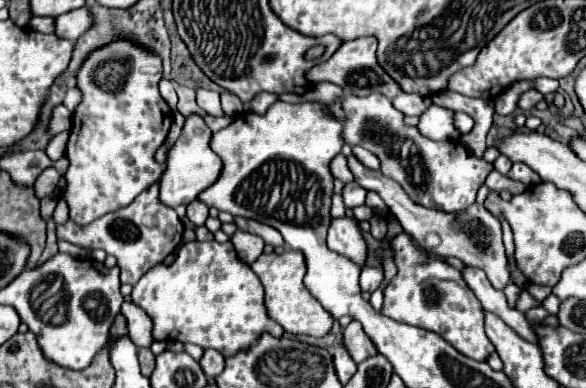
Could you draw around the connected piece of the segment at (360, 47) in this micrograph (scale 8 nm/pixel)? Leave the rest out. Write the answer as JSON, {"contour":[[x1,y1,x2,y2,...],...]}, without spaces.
{"contour":[[357,38,351,42,343,42,339,46,339,50,335,50,335,54,325,60,315,64,311,70,307,70,307,82,317,84,317,82,333,82,337,86,343,88,345,96,367,96,373,92,379,92,387,98,395,98,399,94,399,86,383,72,383,68,377,64,375,60,375,48,377,48,377,40,375,38]]}

